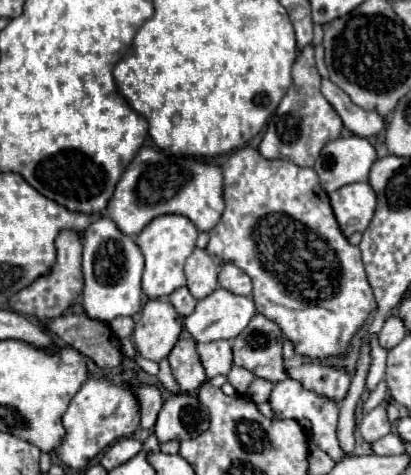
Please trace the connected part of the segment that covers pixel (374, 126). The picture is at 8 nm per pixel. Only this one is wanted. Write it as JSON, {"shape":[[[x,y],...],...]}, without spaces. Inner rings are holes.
{"shape":[[[330,79],[322,81],[322,95],[326,101],[334,107],[334,111],[340,115],[344,127],[360,137],[376,135],[384,127],[384,119],[376,111],[366,111],[350,101],[350,97],[334,85]]]}

